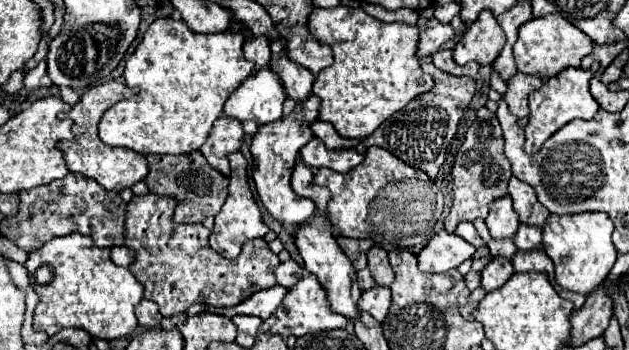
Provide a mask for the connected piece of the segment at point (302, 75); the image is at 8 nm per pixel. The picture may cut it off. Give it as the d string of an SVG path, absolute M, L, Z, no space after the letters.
M275 40L271 44L271 50L273 50L271 70L277 70L279 78L283 80L283 86L285 86L287 96L295 104L303 104L303 100L311 94L311 86L313 86L315 76L307 68L301 68L299 64L293 64L285 56L285 40L283 42Z

